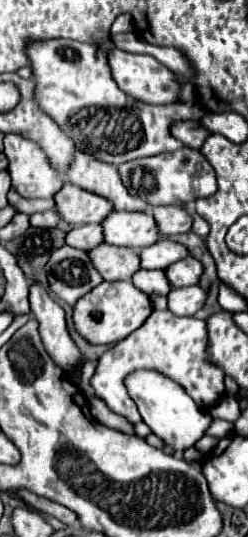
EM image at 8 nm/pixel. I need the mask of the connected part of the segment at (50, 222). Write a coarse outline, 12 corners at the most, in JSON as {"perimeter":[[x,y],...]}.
{"perimeter":[[55,210],[29,216],[31,226],[53,228],[61,222]]}

